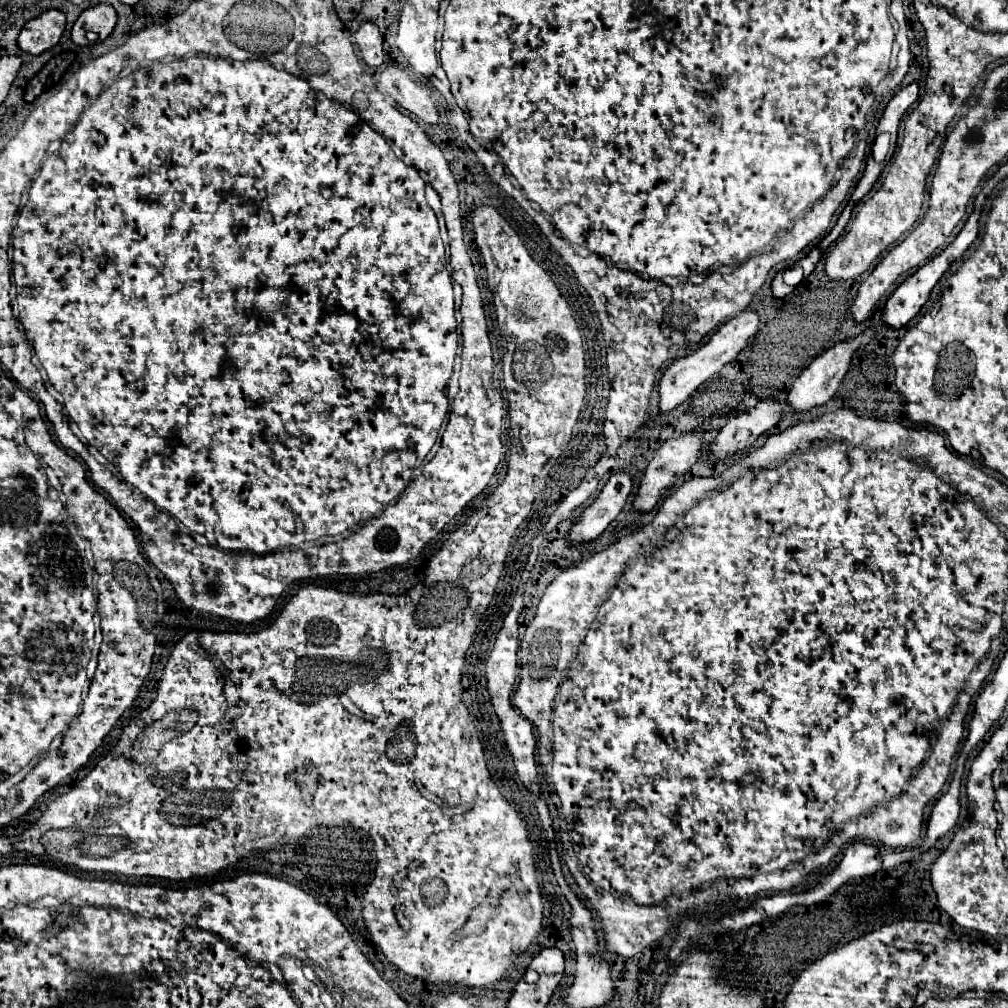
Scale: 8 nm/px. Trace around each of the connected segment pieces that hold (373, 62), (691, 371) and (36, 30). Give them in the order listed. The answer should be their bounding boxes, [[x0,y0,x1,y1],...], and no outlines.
[[355,22,385,66],[659,310,759,412],[19,10,65,54]]

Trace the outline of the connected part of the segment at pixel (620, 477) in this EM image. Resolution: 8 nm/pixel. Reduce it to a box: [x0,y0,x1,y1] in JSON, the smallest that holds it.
[569,470,633,544]

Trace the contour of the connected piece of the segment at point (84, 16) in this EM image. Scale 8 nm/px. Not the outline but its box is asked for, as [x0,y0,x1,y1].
[71,4,117,46]

